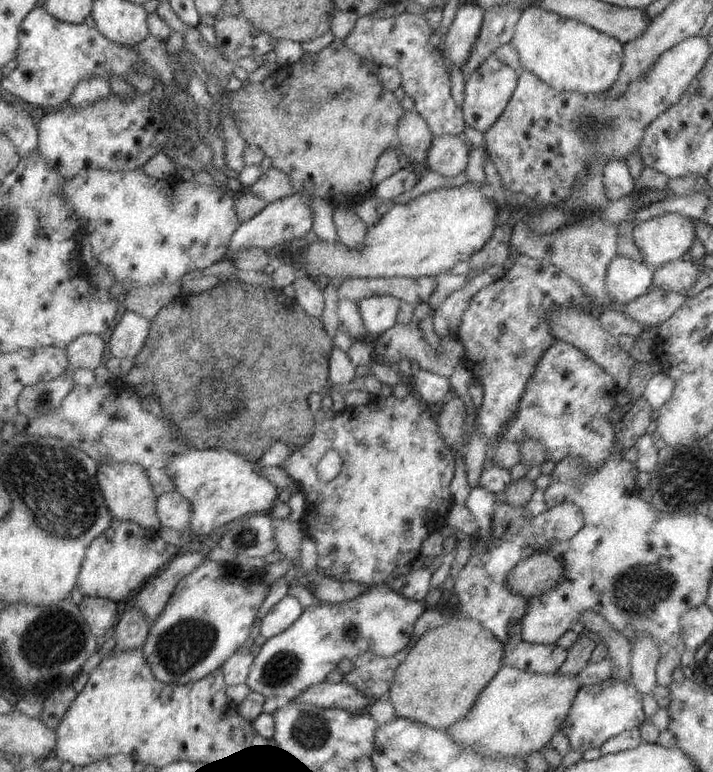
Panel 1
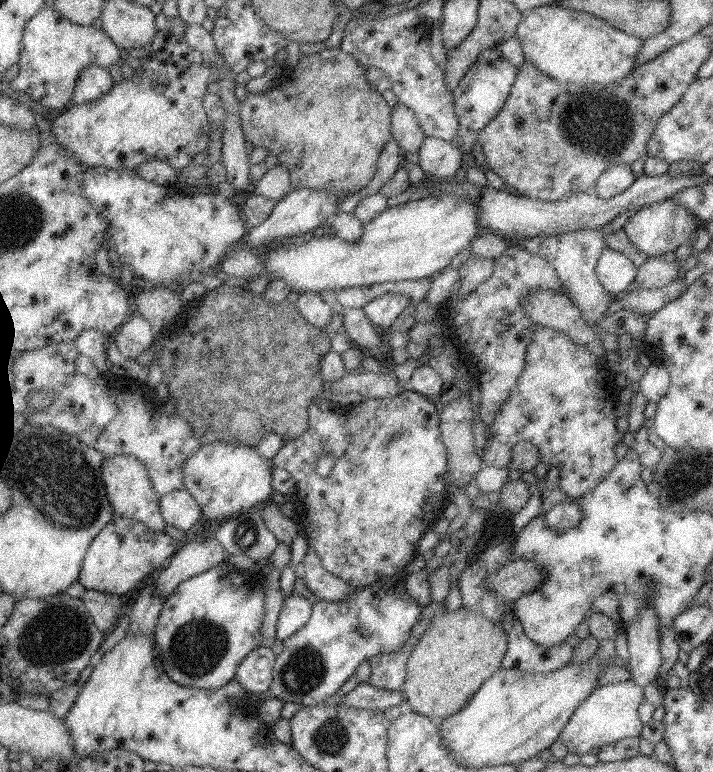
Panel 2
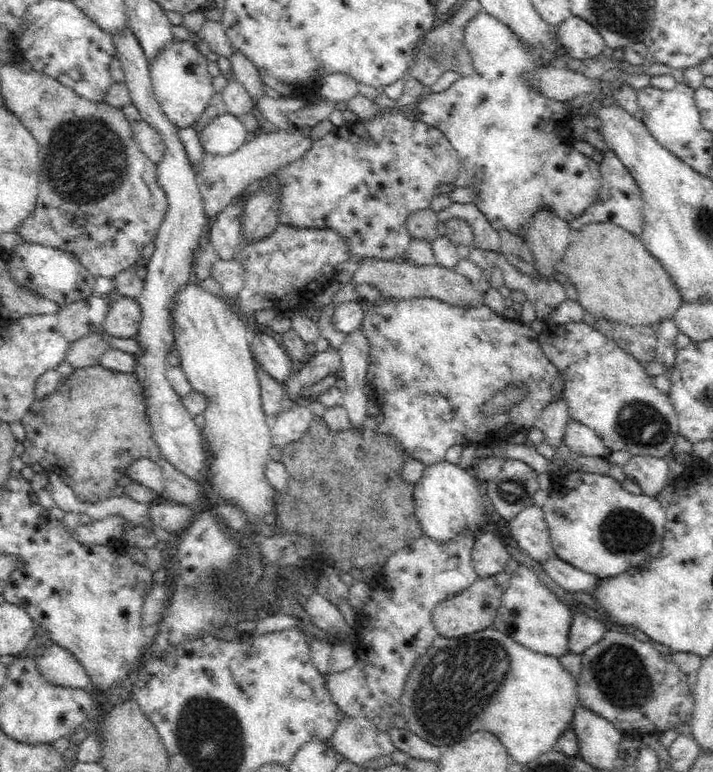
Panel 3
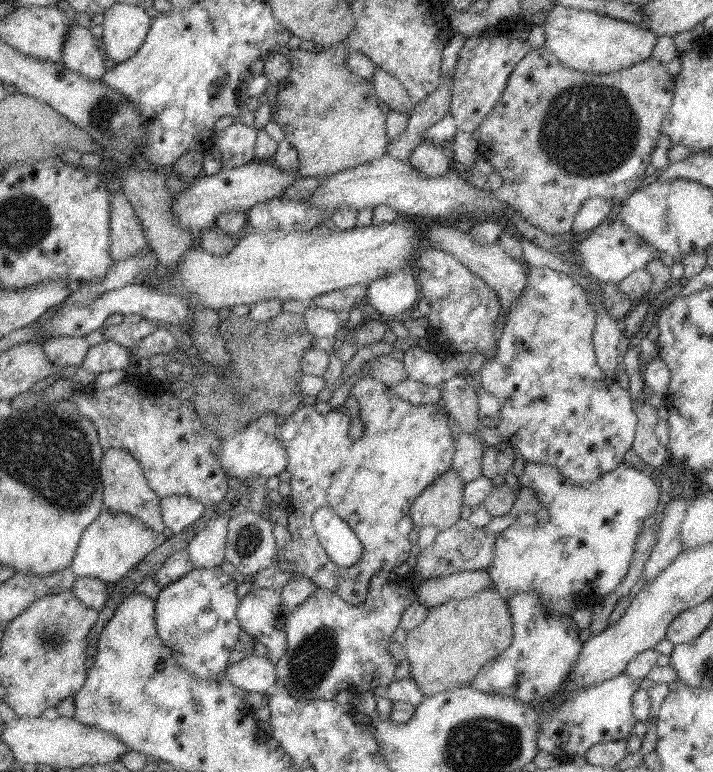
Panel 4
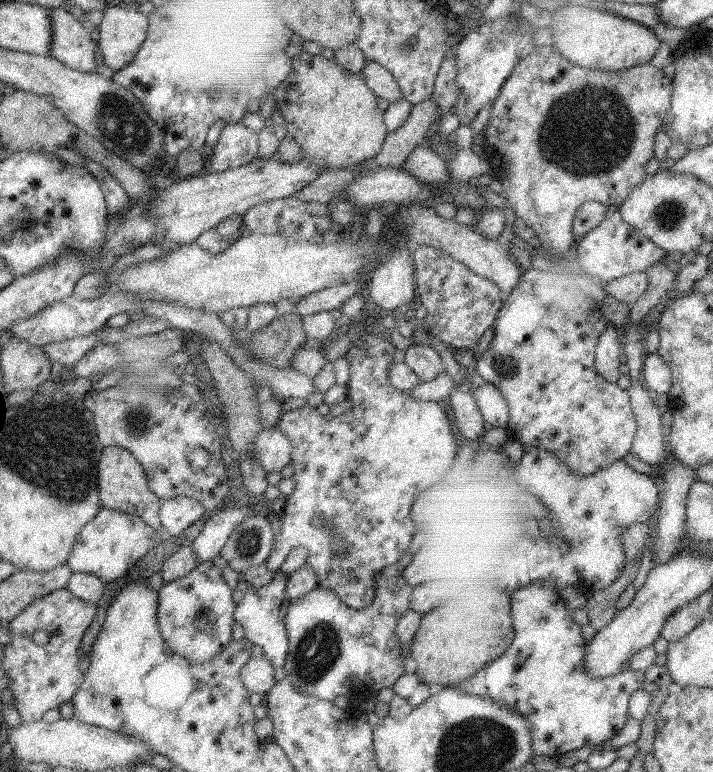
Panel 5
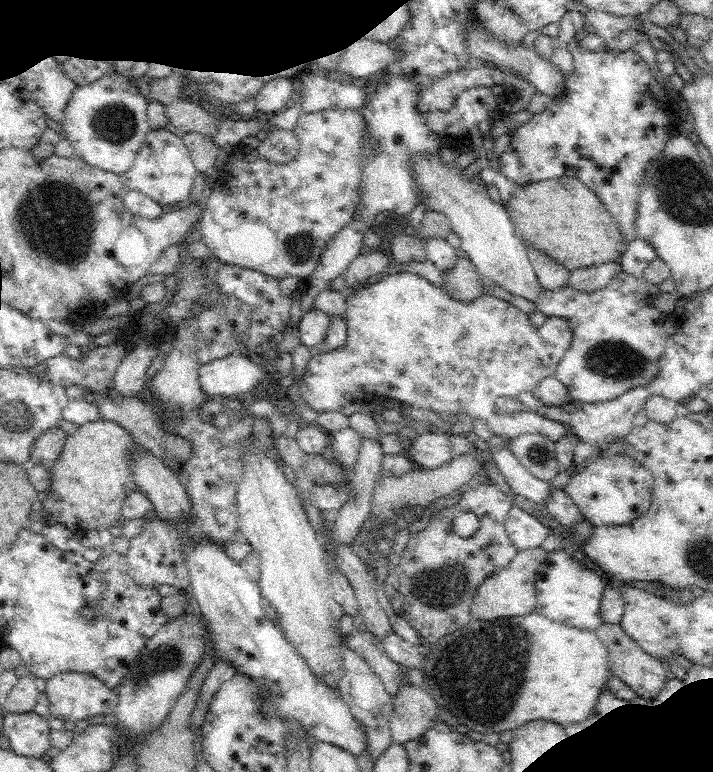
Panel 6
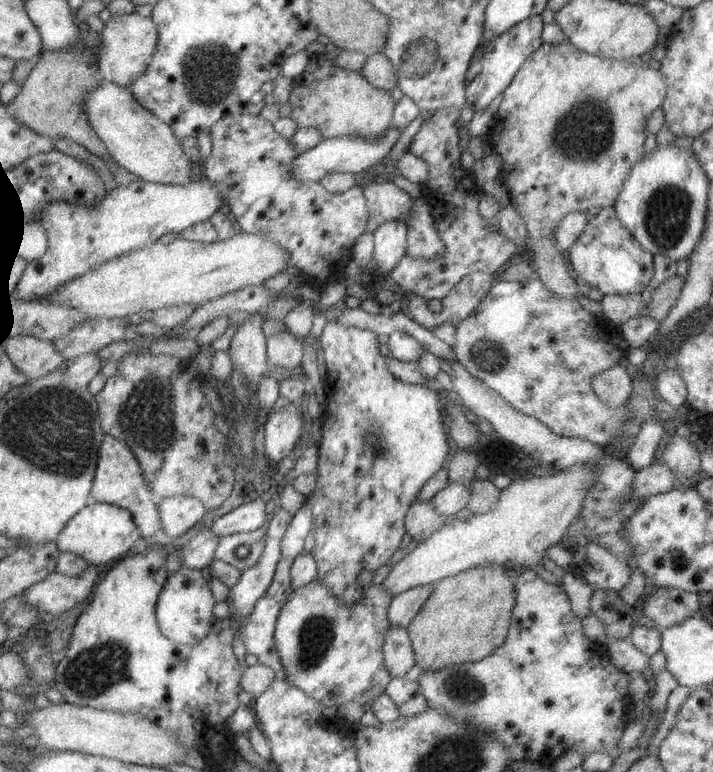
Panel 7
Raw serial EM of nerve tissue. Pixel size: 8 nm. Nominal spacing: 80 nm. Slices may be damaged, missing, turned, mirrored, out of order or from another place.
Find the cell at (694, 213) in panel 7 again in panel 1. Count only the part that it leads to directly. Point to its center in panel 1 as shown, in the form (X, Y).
(662, 239)

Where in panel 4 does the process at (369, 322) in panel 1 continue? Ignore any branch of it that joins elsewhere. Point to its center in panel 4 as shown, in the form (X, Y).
(398, 292)

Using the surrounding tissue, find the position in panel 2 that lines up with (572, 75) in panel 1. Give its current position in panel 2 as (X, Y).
(577, 71)

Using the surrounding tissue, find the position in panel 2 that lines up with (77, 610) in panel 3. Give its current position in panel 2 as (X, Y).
(146, 96)

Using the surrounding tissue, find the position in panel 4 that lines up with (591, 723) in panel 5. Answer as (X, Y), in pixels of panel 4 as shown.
(591, 723)

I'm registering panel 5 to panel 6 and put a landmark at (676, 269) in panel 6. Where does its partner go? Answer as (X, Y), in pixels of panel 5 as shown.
(395, 724)

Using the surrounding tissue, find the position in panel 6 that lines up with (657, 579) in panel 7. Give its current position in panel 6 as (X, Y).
(476, 58)

